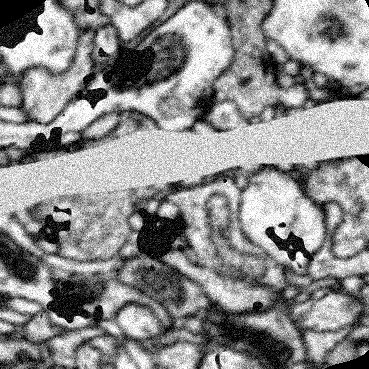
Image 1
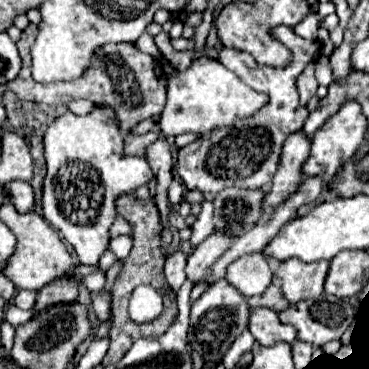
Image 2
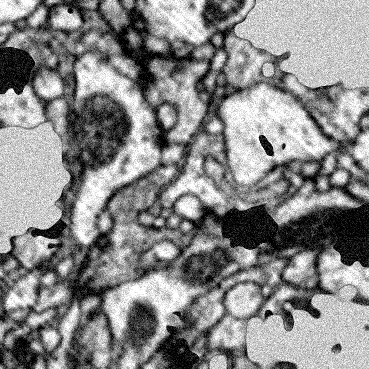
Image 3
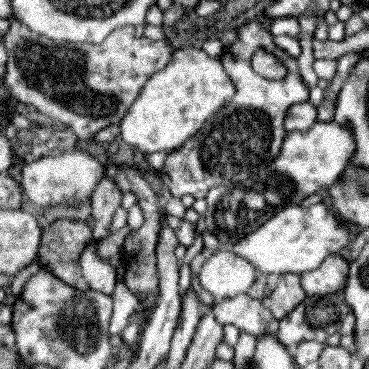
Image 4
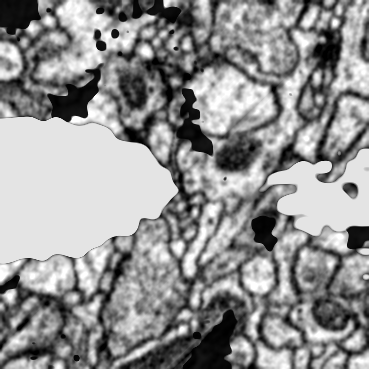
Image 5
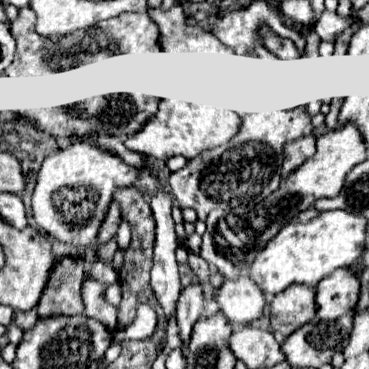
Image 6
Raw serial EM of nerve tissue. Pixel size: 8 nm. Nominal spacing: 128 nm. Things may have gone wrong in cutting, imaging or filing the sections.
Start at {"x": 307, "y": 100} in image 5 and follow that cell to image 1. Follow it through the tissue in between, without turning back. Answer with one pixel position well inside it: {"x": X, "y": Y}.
{"x": 304, "y": 281}

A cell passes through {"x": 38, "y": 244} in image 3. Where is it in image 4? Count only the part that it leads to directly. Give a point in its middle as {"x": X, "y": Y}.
{"x": 14, "y": 242}

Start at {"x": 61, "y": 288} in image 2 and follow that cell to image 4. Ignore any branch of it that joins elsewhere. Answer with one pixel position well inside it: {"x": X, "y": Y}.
{"x": 61, "y": 247}

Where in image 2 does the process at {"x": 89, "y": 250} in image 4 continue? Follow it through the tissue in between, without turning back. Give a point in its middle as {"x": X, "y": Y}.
{"x": 101, "y": 301}

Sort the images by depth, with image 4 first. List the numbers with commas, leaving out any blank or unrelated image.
4, 6, 2, 5, 1, 3

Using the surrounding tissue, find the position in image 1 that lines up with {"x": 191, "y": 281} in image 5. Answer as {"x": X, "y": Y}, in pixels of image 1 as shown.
{"x": 102, "y": 251}

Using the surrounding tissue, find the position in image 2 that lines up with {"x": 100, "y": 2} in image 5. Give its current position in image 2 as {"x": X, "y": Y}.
{"x": 100, "y": 2}

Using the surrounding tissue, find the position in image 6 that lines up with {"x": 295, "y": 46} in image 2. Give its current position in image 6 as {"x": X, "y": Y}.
{"x": 295, "y": 25}

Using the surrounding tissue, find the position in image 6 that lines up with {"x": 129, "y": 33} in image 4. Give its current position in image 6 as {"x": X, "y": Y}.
{"x": 129, "y": 11}

